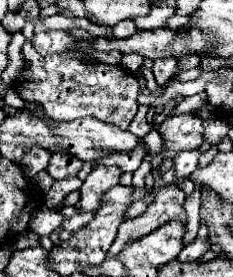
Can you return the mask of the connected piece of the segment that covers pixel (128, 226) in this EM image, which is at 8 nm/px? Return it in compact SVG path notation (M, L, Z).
M154 175L154 185L156 185L156 191L154 191L154 203L136 219L130 219L130 221L124 221L120 227L118 227L118 235L108 251L108 259L114 259L120 249L128 243L128 241L134 241L138 235L144 235L144 233L150 233L154 229L158 229L160 225L164 223L170 223L170 221L182 221L186 223L188 221L188 215L184 211L184 191L176 185L162 185L162 175Z

